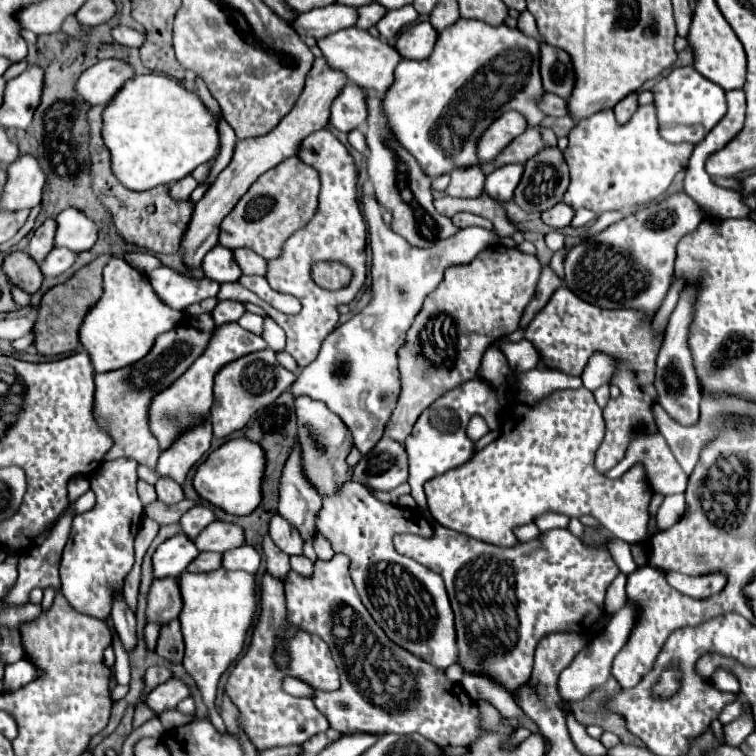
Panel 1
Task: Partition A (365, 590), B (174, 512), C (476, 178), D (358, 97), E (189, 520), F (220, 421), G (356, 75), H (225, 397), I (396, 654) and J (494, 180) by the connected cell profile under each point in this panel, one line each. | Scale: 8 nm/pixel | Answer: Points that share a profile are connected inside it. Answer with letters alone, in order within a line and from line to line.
A
B
C
D
E
F H
G
I
J

